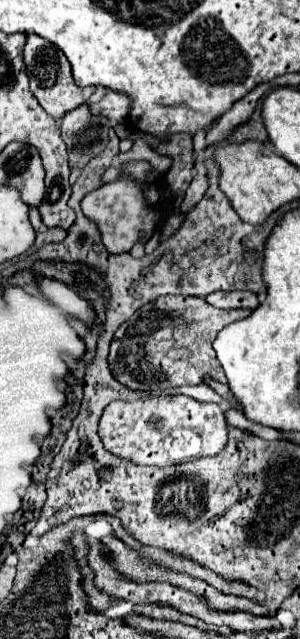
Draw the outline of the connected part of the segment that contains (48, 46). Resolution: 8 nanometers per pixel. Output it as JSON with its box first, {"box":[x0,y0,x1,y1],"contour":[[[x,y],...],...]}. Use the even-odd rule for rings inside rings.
{"box":[24,35,96,119],"contour":[[[28,35],[28,41],[24,45],[24,63],[28,69],[28,77],[30,77],[30,91],[42,103],[44,111],[48,111],[54,119],[60,119],[66,111],[72,111],[74,107],[86,103],[96,89],[92,85],[78,87],[72,79],[72,69],[70,69],[66,55],[58,47],[54,47],[50,41],[38,35]]]}

